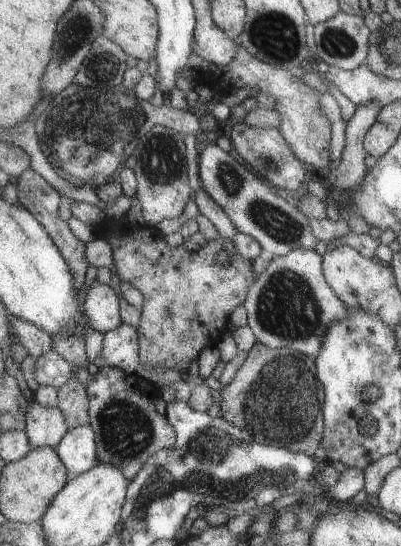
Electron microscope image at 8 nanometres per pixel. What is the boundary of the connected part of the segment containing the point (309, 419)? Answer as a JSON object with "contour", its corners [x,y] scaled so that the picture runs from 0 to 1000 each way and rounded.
{"contour":[[[643,625],[551,722],[549,764],[626,791],[638,810],[778,835],[805,819],[815,711],[800,698],[786,654],[718,636],[683,639]]]}

